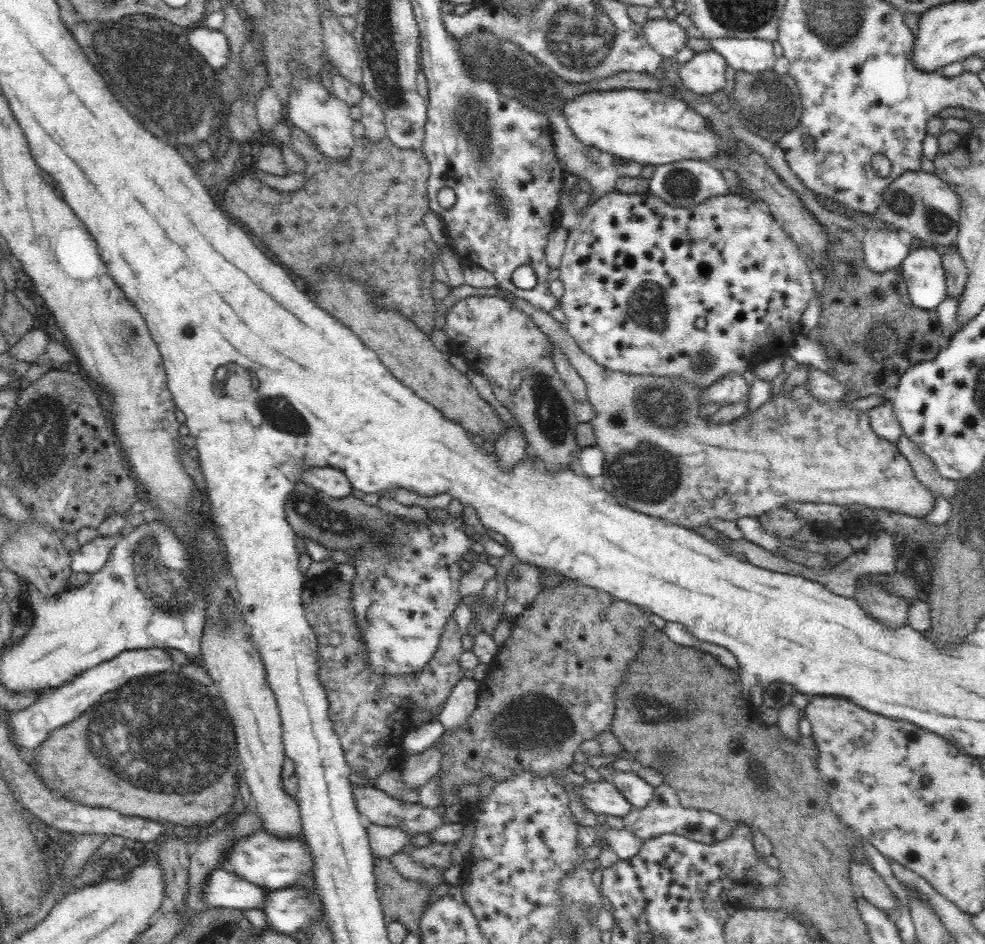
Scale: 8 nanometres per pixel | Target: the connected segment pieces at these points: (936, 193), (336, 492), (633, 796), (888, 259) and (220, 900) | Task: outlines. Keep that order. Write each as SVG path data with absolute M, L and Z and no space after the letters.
M923 169L904 171L883 192L878 210L872 214L888 226L905 230L916 242L922 242L924 248L932 248L934 242L942 244L942 250L952 246L959 229L959 196L936 173Z
M308 468L302 472L302 482L324 493L327 498L342 500L352 495L353 484L342 471L336 468Z
M613 768L613 779L613 783L634 809L641 810L650 804L654 788L636 773L616 771Z
M868 229L864 235L864 260L874 272L887 274L900 267L912 249L913 246L906 245L904 239L900 240L898 231Z
M223 868L214 870L203 887L204 901L208 907L264 908L268 890L248 883L244 878Z

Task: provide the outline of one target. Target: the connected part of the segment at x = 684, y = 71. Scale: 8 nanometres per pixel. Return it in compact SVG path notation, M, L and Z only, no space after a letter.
M714 49L697 52L687 63L679 67L684 86L694 94L712 94L724 88L727 62Z

